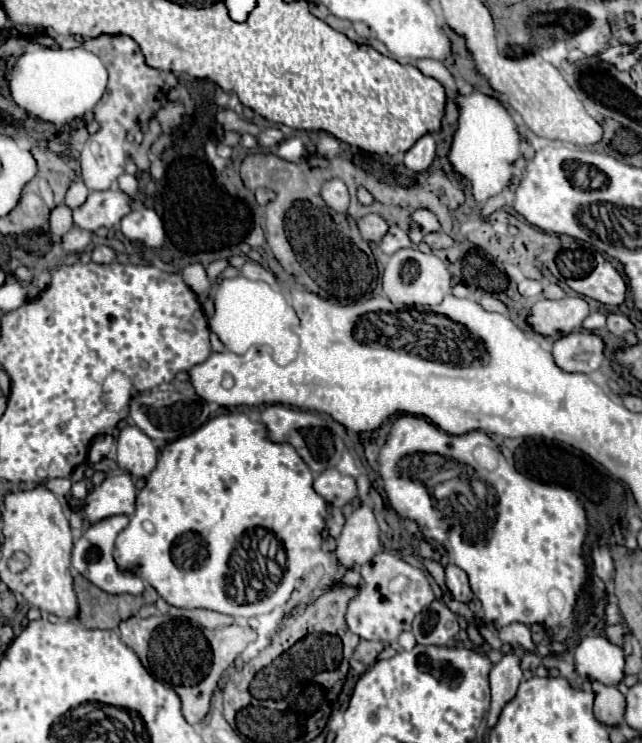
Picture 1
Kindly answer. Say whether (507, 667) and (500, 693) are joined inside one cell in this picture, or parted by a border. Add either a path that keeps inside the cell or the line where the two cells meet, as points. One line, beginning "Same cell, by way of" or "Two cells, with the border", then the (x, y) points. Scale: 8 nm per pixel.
Same cell, by way of (498, 677)

